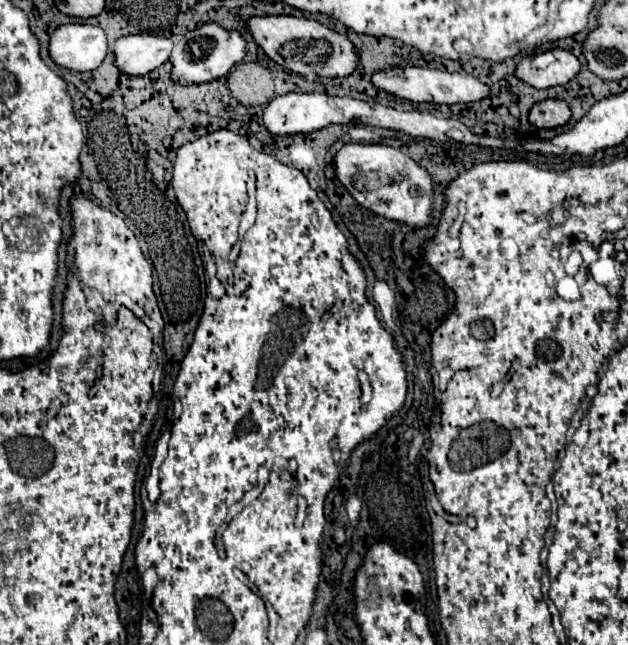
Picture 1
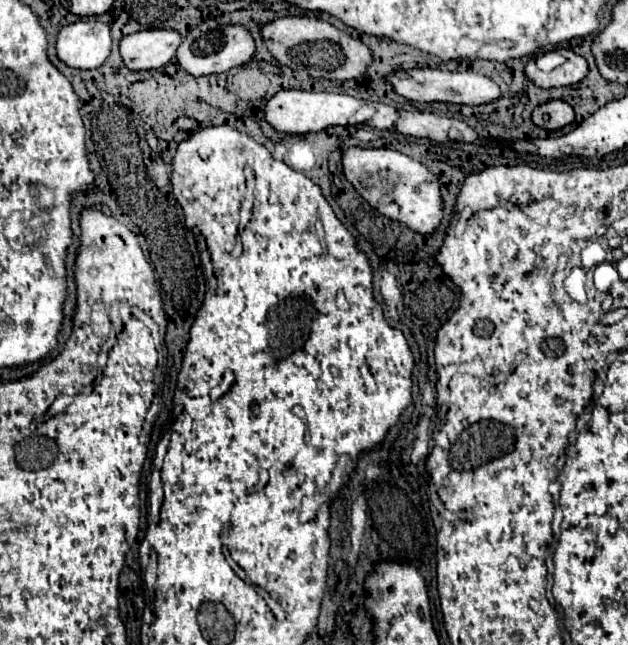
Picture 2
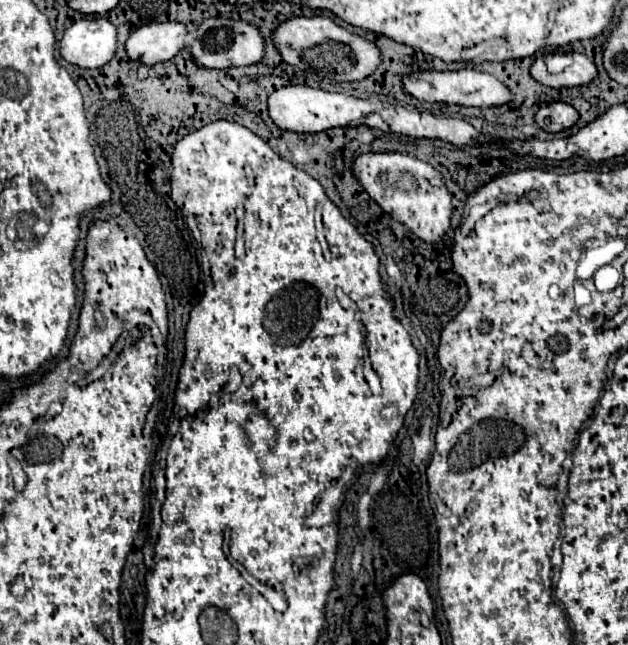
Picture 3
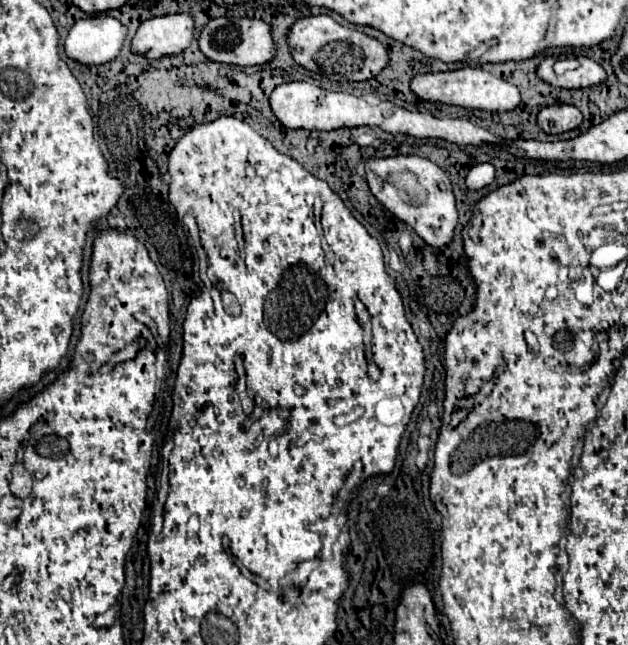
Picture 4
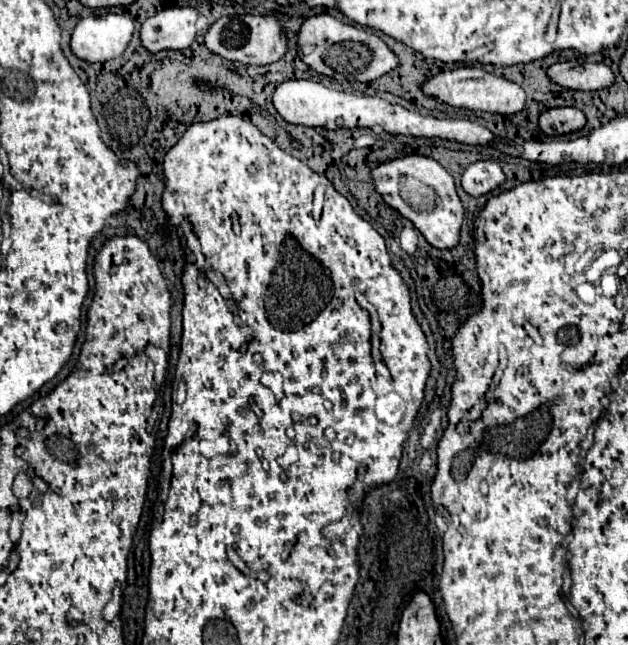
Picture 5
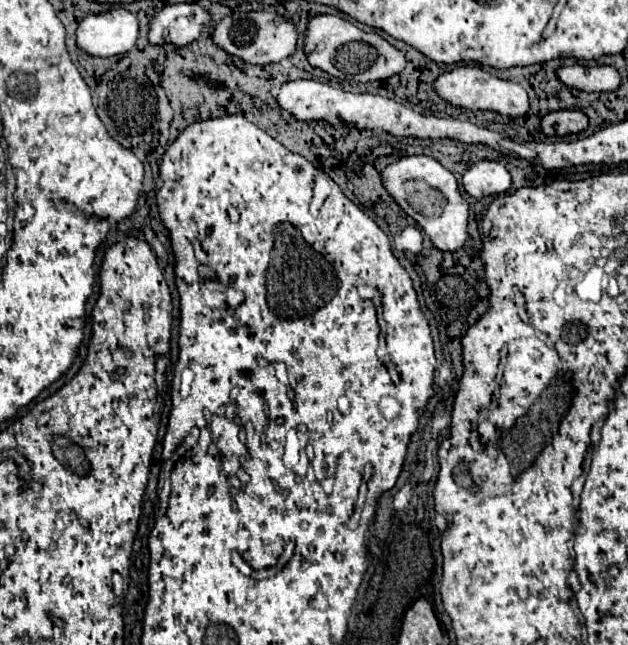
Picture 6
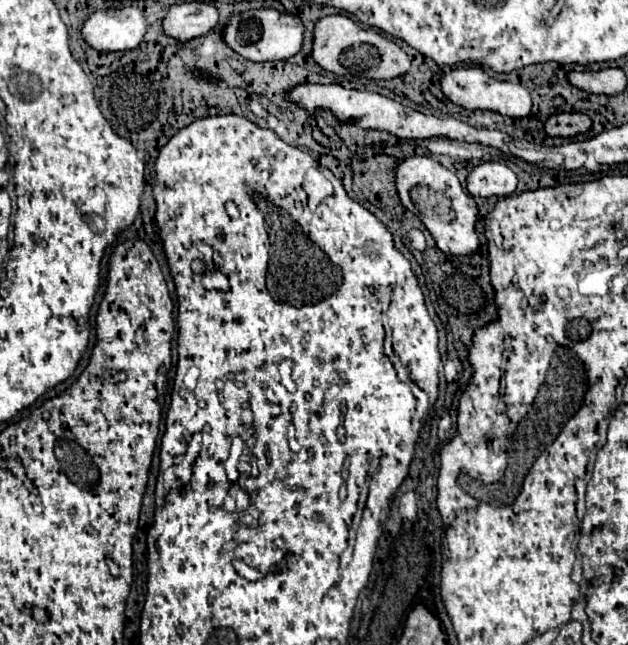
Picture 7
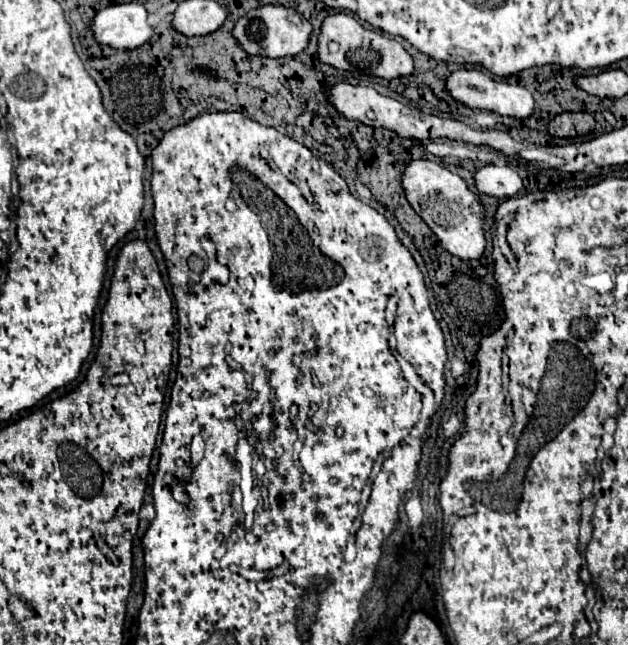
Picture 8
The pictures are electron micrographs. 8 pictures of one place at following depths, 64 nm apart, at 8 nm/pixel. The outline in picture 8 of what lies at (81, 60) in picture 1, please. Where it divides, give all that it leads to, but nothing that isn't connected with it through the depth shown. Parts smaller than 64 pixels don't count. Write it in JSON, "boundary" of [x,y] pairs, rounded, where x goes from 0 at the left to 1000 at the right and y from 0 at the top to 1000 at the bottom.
{"boundary":[[[213,3],[153,19],[143,47],[159,71],[178,71],[185,78],[213,78],[242,56],[232,12]]]}

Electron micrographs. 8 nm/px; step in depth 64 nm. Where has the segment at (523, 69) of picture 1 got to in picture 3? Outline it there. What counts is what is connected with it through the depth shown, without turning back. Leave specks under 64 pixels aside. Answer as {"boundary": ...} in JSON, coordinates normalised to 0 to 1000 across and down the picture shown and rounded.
{"boundary":[[[914,84],[914,99],[908,99],[904,105],[898,105],[889,115],[876,115],[869,112],[869,102],[863,96],[863,90],[854,90],[850,99],[844,102],[844,118],[873,133],[873,136],[908,136],[908,133],[927,133],[936,130],[939,124],[949,121],[949,102],[939,90],[933,90],[930,84]]]}

